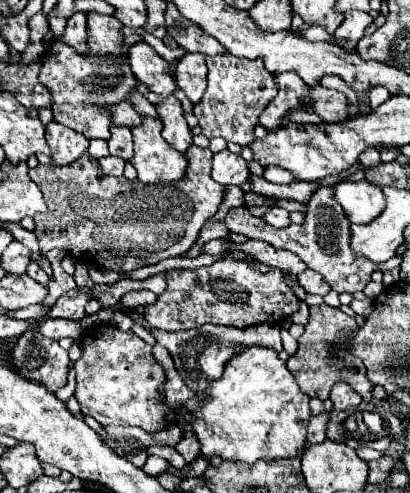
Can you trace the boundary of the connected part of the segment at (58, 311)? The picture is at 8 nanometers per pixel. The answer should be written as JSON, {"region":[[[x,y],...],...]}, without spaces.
{"region":[[[73,289],[67,291],[47,313],[51,319],[71,319],[71,321],[81,321],[85,317],[85,305],[91,299],[89,289]]]}

